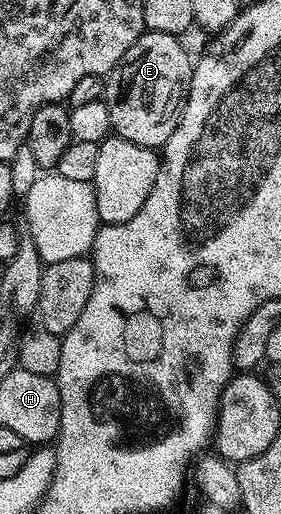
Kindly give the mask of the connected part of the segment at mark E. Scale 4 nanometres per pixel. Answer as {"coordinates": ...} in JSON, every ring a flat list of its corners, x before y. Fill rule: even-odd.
{"coordinates":[[146,30,110,71,104,82,104,101,111,131,117,137,161,148,176,132,192,73,192,57,178,42,175,35]]}

